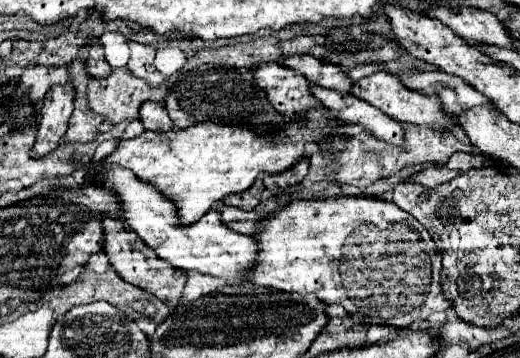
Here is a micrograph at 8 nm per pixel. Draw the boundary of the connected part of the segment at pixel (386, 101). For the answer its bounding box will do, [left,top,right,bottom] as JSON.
[350,72,460,134]

